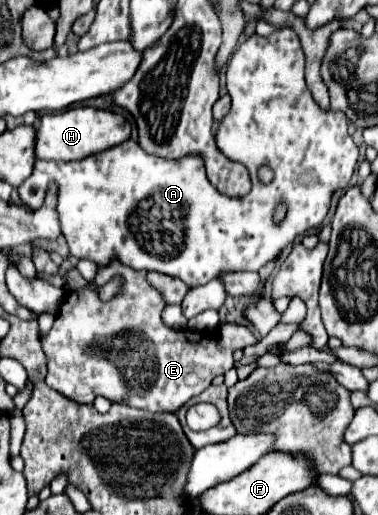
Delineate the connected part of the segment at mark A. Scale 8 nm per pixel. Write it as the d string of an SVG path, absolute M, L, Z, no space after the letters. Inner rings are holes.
M278 29L274 31L272 35L268 37L260 37L260 35L250 35L242 45L236 47L236 51L232 53L228 65L226 65L226 88L231 97L231 107L226 117L220 119L218 123L218 131L216 131L216 147L218 151L222 151L228 159L244 159L244 165L248 167L250 171L250 179L252 179L252 191L248 195L244 195L242 199L230 199L222 193L216 191L216 187L206 179L206 167L204 167L204 159L200 155L186 155L182 159L176 159L176 161L168 161L168 159L162 159L162 157L156 157L156 155L150 155L146 153L134 139L128 139L124 141L122 145L118 147L112 147L112 149L106 149L102 153L94 153L86 159L80 159L80 161L68 161L68 163L54 163L54 161L36 161L34 165L34 173L30 179L26 179L20 187L18 187L18 193L20 193L20 199L30 207L30 209L40 209L44 205L44 197L46 197L46 189L48 185L54 181L58 183L58 205L56 205L56 211L58 211L58 219L60 219L60 227L62 227L62 235L66 237L68 241L68 247L70 247L70 255L76 257L76 259L88 259L88 261L94 261L98 267L106 267L110 265L112 261L120 261L132 269L144 269L144 271L158 271L158 273L164 273L164 275L172 275L172 277L178 277L182 279L186 285L206 285L208 281L220 277L222 273L236 273L236 271L258 271L262 265L266 265L268 261L272 261L276 255L280 255L280 251L292 243L298 235L310 231L310 229L316 229L328 209L330 209L330 199L332 199L332 193L338 191L338 189L346 189L348 183L350 183L350 177L354 173L354 167L358 165L358 147L354 145L352 137L348 135L348 119L344 113L340 111L332 111L332 109L322 109L310 95L308 87L306 87L306 81L304 81L304 51L300 47L300 39L298 35L292 31L292 29ZM260 167L270 167L274 171L274 179L272 183L264 185L260 179L258 179L258 169ZM278 205L286 205L286 215L282 221L276 221L274 219L274 211Z

